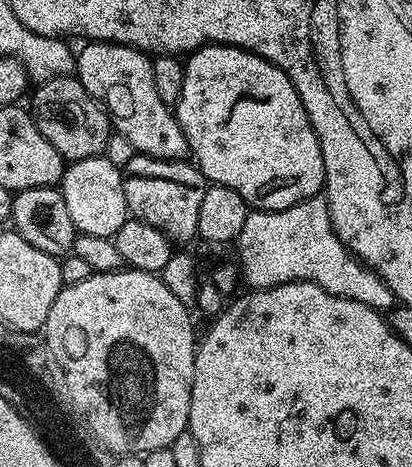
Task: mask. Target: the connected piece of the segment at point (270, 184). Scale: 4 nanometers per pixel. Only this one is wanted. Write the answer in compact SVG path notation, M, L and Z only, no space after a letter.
M224 45L198 47L184 60L184 64L183 93L175 104L175 114L177 120L181 122L181 128L189 142L189 149L195 160L195 165L205 174L205 178L210 184L235 189L235 193L239 193L239 197L243 197L243 201L249 204L250 208L259 211L287 209L299 201L322 194L325 186L325 166L323 165L323 153L319 149L319 140L309 120L307 109L303 109L303 101L299 101L299 93L295 93L295 85L291 85L287 73L283 73L283 69L279 69L274 63L259 57L253 51L244 51L242 47Z

